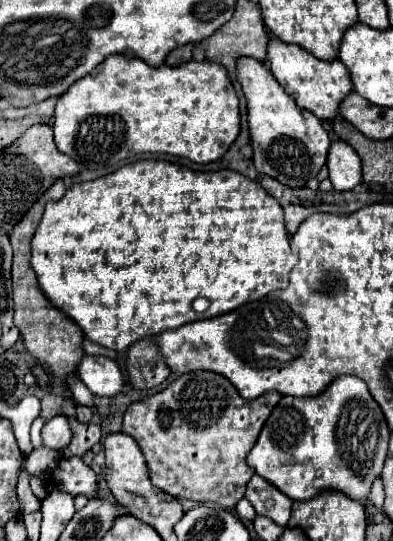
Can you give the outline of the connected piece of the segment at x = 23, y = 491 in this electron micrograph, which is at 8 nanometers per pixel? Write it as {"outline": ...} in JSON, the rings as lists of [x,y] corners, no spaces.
{"outline":[[[25,459],[21,465],[21,473],[19,473],[17,495],[19,495],[19,503],[21,503],[21,513],[35,513],[41,509],[41,501],[31,493],[31,487],[29,487],[29,475],[25,471]]]}

